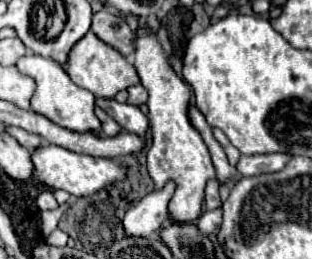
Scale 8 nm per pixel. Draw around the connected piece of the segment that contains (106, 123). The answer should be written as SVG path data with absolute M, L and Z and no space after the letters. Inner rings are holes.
M97 108L97 116L99 116L99 120L101 120L101 130L105 132L105 134L121 134L121 126L115 122L115 120L111 120L109 116L105 116L105 112L103 110L99 110Z

